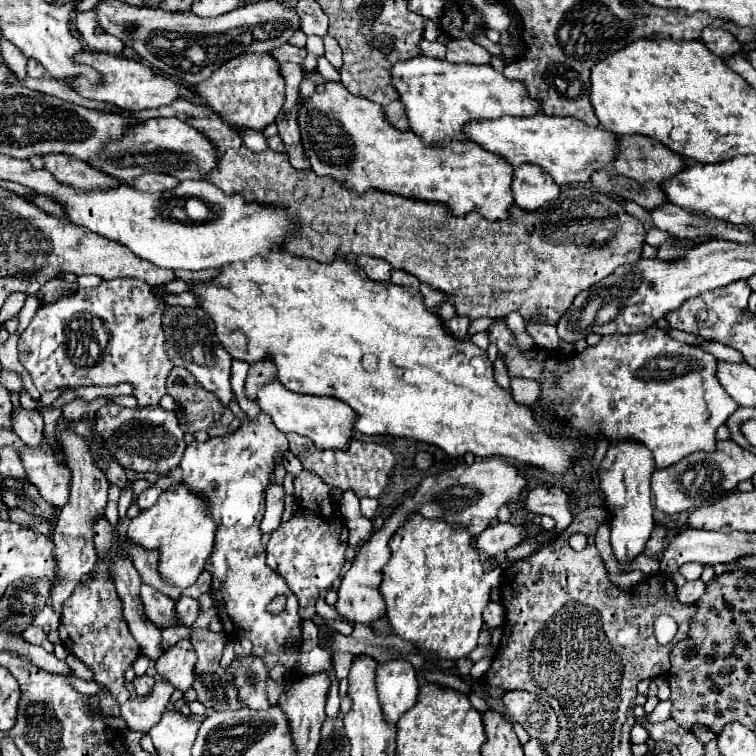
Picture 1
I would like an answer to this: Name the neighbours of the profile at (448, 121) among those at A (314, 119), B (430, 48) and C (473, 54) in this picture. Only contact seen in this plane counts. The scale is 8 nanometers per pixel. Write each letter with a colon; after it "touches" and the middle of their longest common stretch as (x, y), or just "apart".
A: touches (434, 144)
B: touches (433, 57)
C: touches (465, 62)

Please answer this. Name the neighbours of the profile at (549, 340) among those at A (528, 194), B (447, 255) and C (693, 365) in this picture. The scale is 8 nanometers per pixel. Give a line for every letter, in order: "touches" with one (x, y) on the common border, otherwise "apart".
A: apart
B: touches (542, 322)
C: touches (547, 349)

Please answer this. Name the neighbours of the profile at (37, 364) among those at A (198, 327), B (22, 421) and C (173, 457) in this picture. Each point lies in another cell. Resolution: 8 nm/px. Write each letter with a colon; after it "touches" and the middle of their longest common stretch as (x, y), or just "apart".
A: touches (164, 338)
B: apart
C: touches (148, 405)

